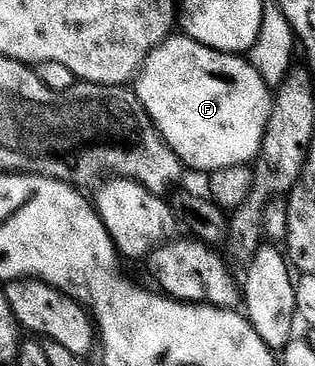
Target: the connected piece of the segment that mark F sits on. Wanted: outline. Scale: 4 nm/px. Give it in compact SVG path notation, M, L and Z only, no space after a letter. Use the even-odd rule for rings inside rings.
M171 35L146 56L136 78L136 92L163 141L172 147L187 170L199 169L203 175L209 175L224 167L250 165L262 149L270 118L272 90L245 56L209 49L185 35Z

